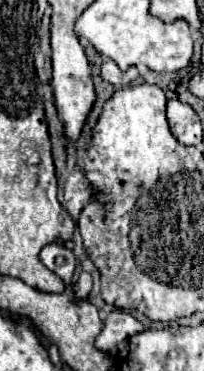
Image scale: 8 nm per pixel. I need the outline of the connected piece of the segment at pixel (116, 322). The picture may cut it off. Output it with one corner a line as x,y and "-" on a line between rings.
112,310
106,316
104,328
100,332
100,336
96,338
96,346
104,352
116,354
116,344
122,340
128,340
132,334
144,332
144,330
152,330
148,326
144,326
142,322
138,322
132,314
124,312
124,310

